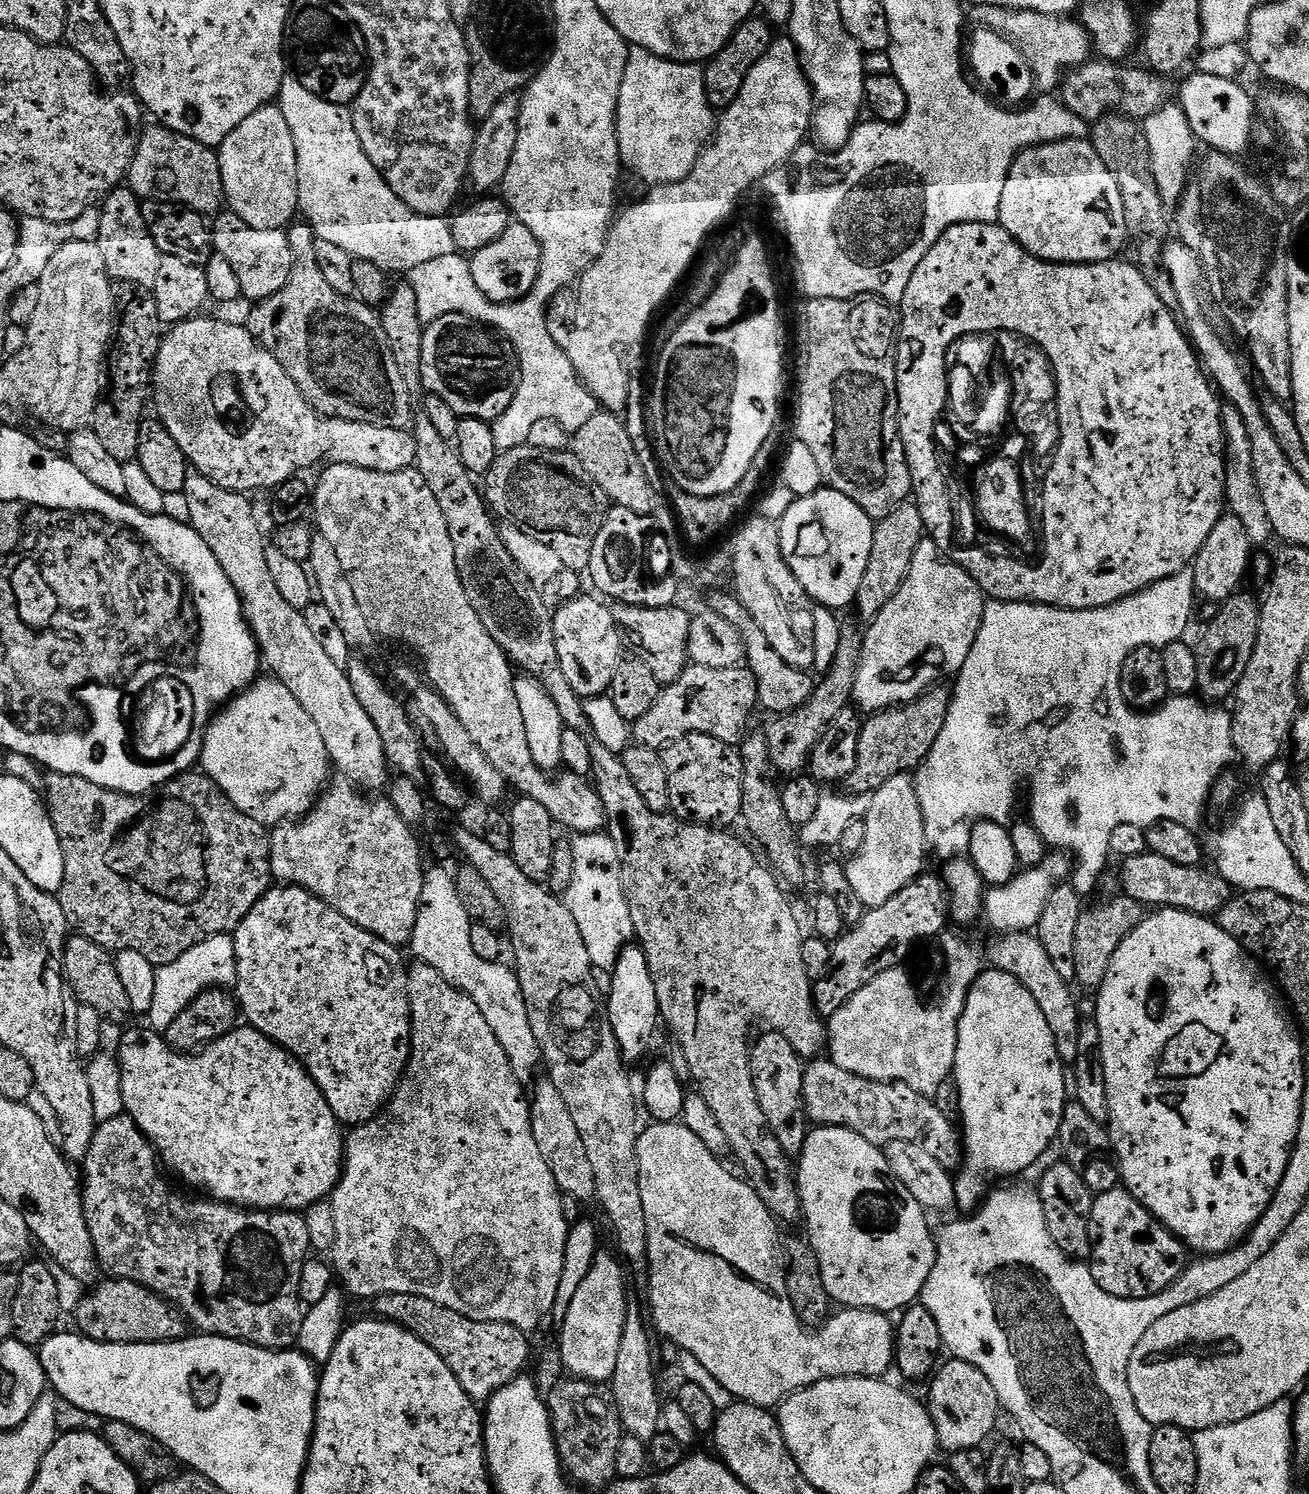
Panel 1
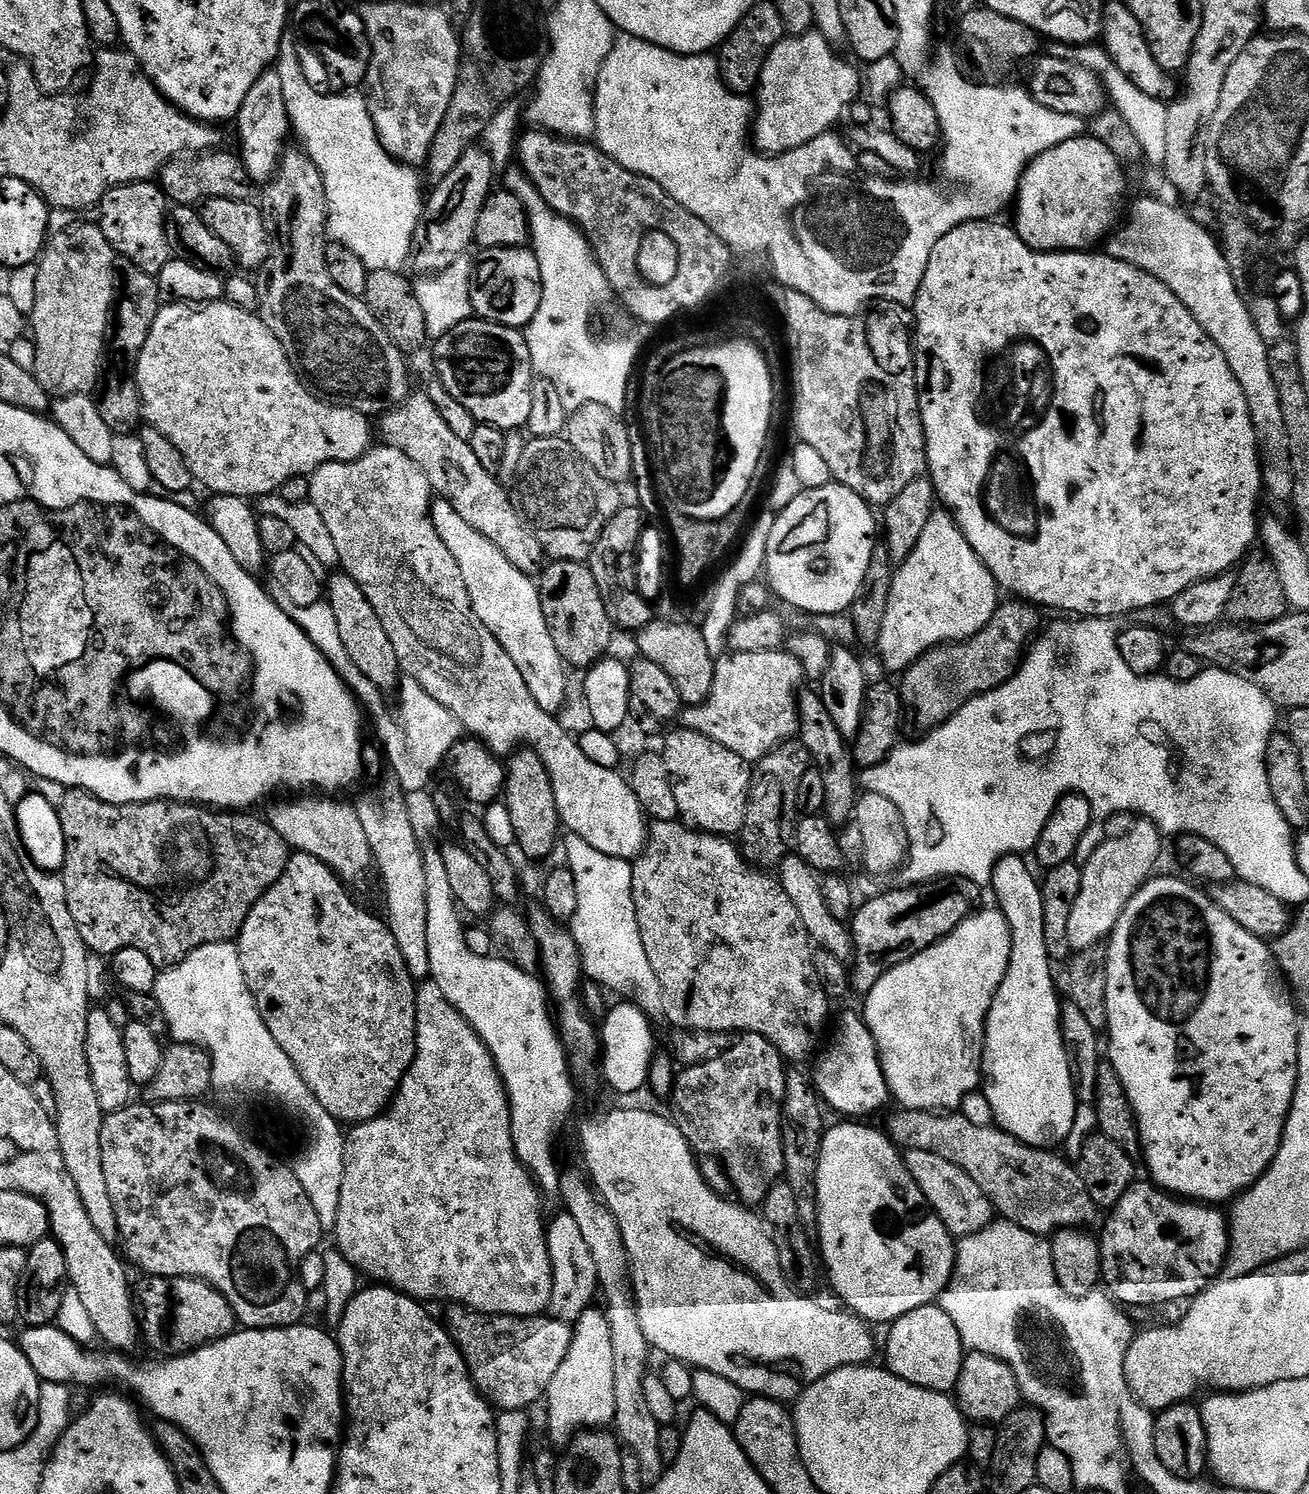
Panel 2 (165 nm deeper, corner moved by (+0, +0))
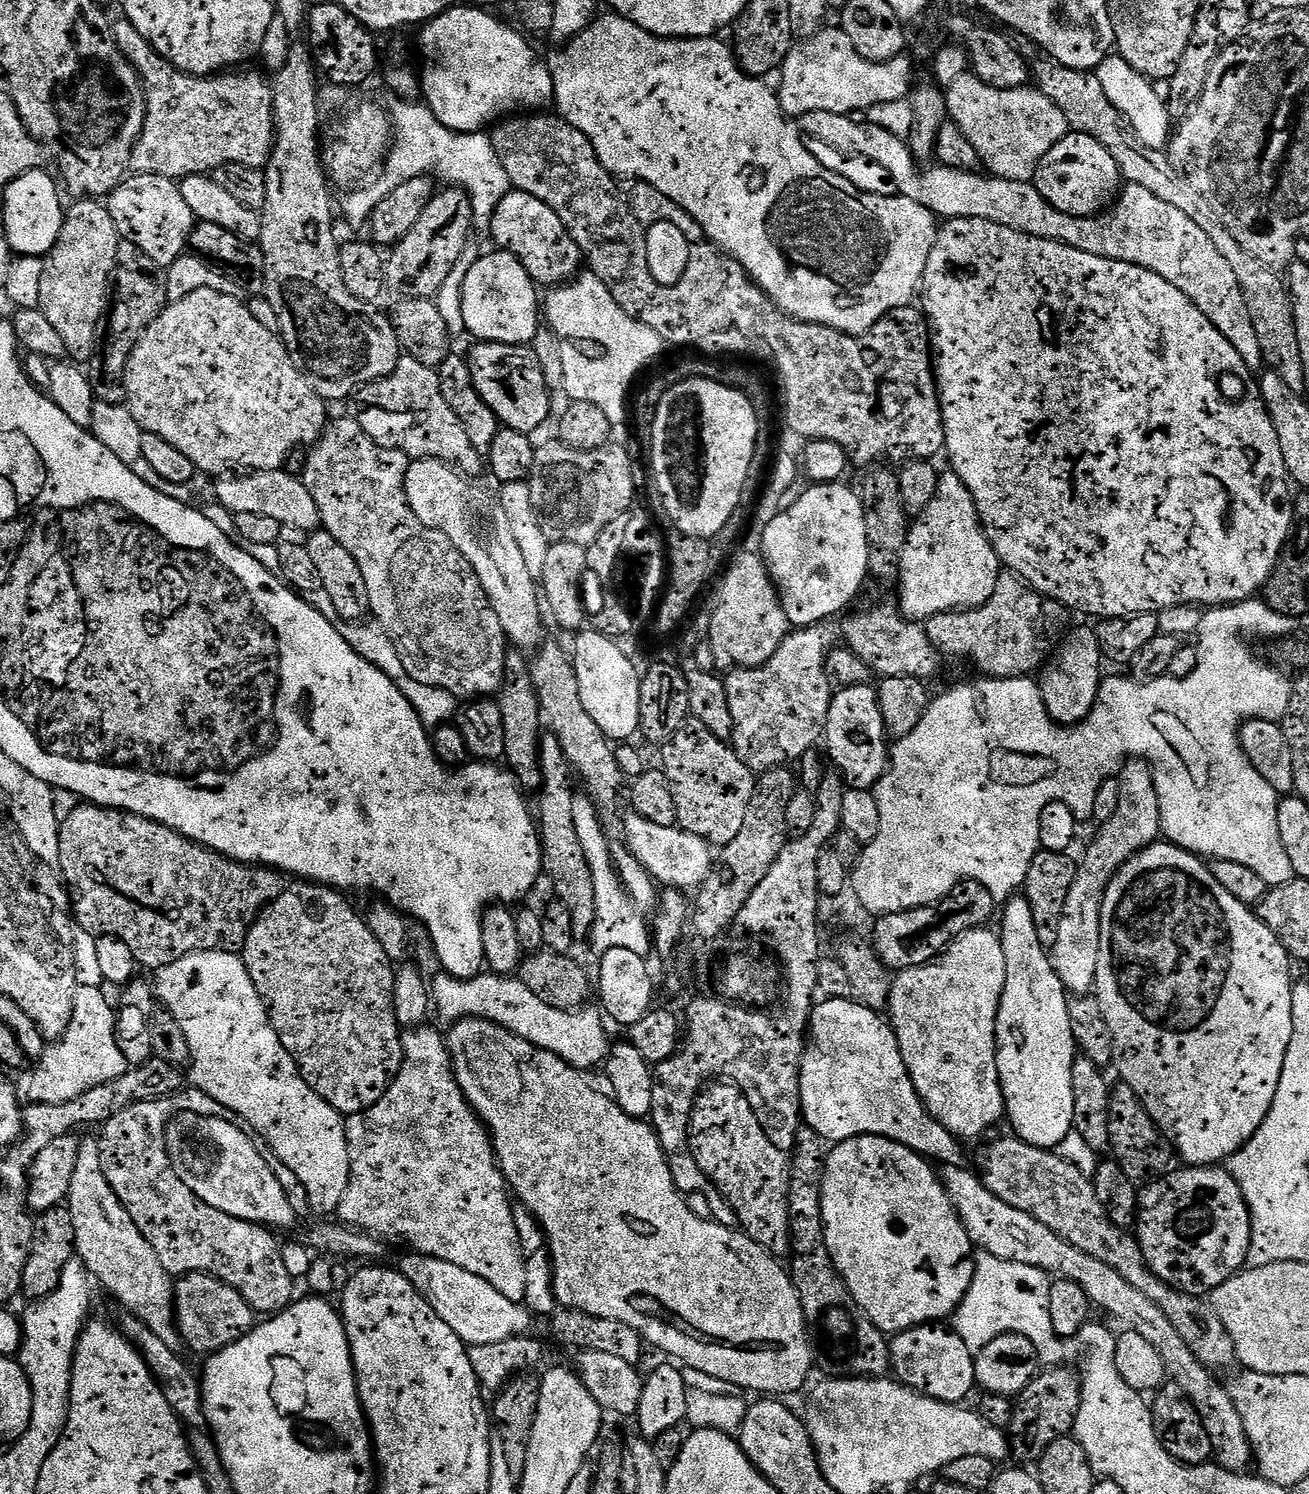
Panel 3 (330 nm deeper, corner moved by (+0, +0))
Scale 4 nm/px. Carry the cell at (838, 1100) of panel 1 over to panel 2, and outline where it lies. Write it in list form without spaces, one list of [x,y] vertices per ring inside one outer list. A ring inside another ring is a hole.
[[[896,1110],[888,1120],[886,1132],[901,1149],[926,1150],[966,1170],[993,1209],[1030,1234],[1048,1238],[1063,1228],[1084,1230],[1092,1226],[1088,1224],[1095,1222],[1098,1209],[1073,1165],[1071,1168],[1062,1157],[1055,1156],[1055,1151],[1032,1148],[1016,1140],[999,1126],[987,1128],[956,1115],[960,1114]]]

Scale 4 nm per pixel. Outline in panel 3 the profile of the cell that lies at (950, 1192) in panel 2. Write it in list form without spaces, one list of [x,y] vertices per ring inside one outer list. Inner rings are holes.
[[[945,1164],[942,1168],[942,1179],[944,1188],[948,1191],[950,1202],[960,1215],[960,1220],[964,1224],[965,1230],[968,1231],[973,1245],[981,1252],[994,1254],[994,1258],[1002,1258],[1002,1262],[1022,1262],[1022,1266],[1034,1266],[1043,1272],[1055,1274],[1059,1279],[1069,1280],[1082,1286],[1082,1290],[1086,1290],[1086,1298],[1099,1311],[1101,1308],[1102,1311],[1109,1312],[1114,1319],[1121,1320],[1124,1326],[1127,1326],[1131,1331],[1142,1334],[1142,1338],[1146,1338],[1146,1342],[1150,1342],[1150,1346],[1154,1346],[1154,1350],[1158,1350],[1158,1358],[1162,1358],[1162,1366],[1167,1379],[1173,1384],[1182,1386],[1182,1394],[1186,1394],[1186,1398],[1190,1398],[1190,1402],[1194,1402],[1194,1410],[1198,1410],[1198,1418],[1202,1418],[1202,1426],[1206,1426],[1206,1434],[1210,1434],[1210,1446],[1215,1463],[1228,1472],[1247,1473],[1253,1463],[1252,1447],[1246,1438],[1246,1428],[1242,1426],[1241,1415],[1238,1414],[1237,1407],[1234,1406],[1227,1387],[1223,1383],[1220,1385],[1221,1377],[1202,1362],[1198,1362],[1198,1358],[1194,1358],[1190,1346],[1186,1346],[1186,1341],[1179,1336],[1178,1330],[1174,1330],[1170,1318],[1166,1318],[1166,1314],[1162,1310],[1158,1310],[1158,1306],[1154,1306],[1154,1302],[1150,1302],[1150,1298],[1146,1298],[1146,1294],[1134,1290],[1134,1286],[1130,1286],[1130,1282],[1126,1282],[1126,1278],[1122,1278],[1122,1274],[1118,1274],[1118,1270],[1106,1266],[1106,1262],[1098,1262],[1098,1258],[1090,1258],[1090,1254],[1082,1254],[1082,1250],[1078,1250],[1078,1246],[1070,1246],[1070,1242],[1058,1238],[1058,1234],[1054,1234],[1054,1230],[1042,1226],[1042,1222],[1038,1222],[1038,1218],[1030,1218],[1030,1214],[1022,1214],[1022,1210],[1014,1210],[1014,1206],[1002,1202],[1002,1198],[990,1194],[990,1190],[986,1190],[983,1180],[975,1171],[967,1172],[966,1169],[967,1167],[958,1164]]]

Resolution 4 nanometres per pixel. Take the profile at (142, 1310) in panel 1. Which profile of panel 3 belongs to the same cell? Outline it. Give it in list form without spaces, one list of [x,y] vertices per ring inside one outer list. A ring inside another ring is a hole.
[[[191,1272],[175,1281],[176,1323],[179,1335],[196,1352],[221,1352],[226,1346],[237,1344],[254,1327],[254,1309],[226,1282],[204,1272]]]

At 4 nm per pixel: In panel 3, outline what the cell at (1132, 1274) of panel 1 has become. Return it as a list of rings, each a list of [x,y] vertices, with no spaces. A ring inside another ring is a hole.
[[[1227,1167],[1178,1168],[1139,1189],[1134,1235],[1159,1280],[1180,1292],[1208,1294],[1247,1265],[1250,1210]]]

